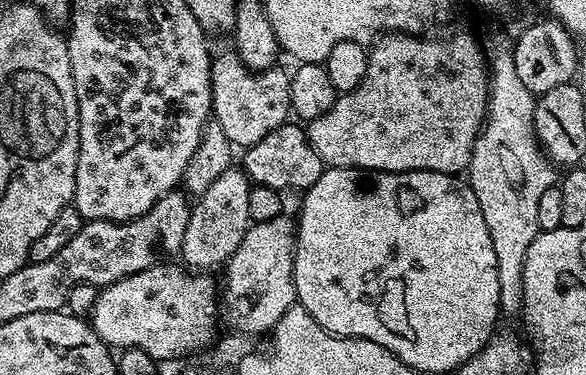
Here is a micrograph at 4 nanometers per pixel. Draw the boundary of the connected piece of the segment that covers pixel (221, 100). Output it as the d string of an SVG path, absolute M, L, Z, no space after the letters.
M236 51L221 52L212 57L209 66L209 85L213 91L213 110L212 119L227 134L227 138L238 149L244 150L255 146L255 142L260 142L262 138L267 138L271 130L283 126L291 116L289 103L291 102L291 82L289 81L290 73L284 72L284 67L278 66L269 68L265 72L252 72L238 58Z

